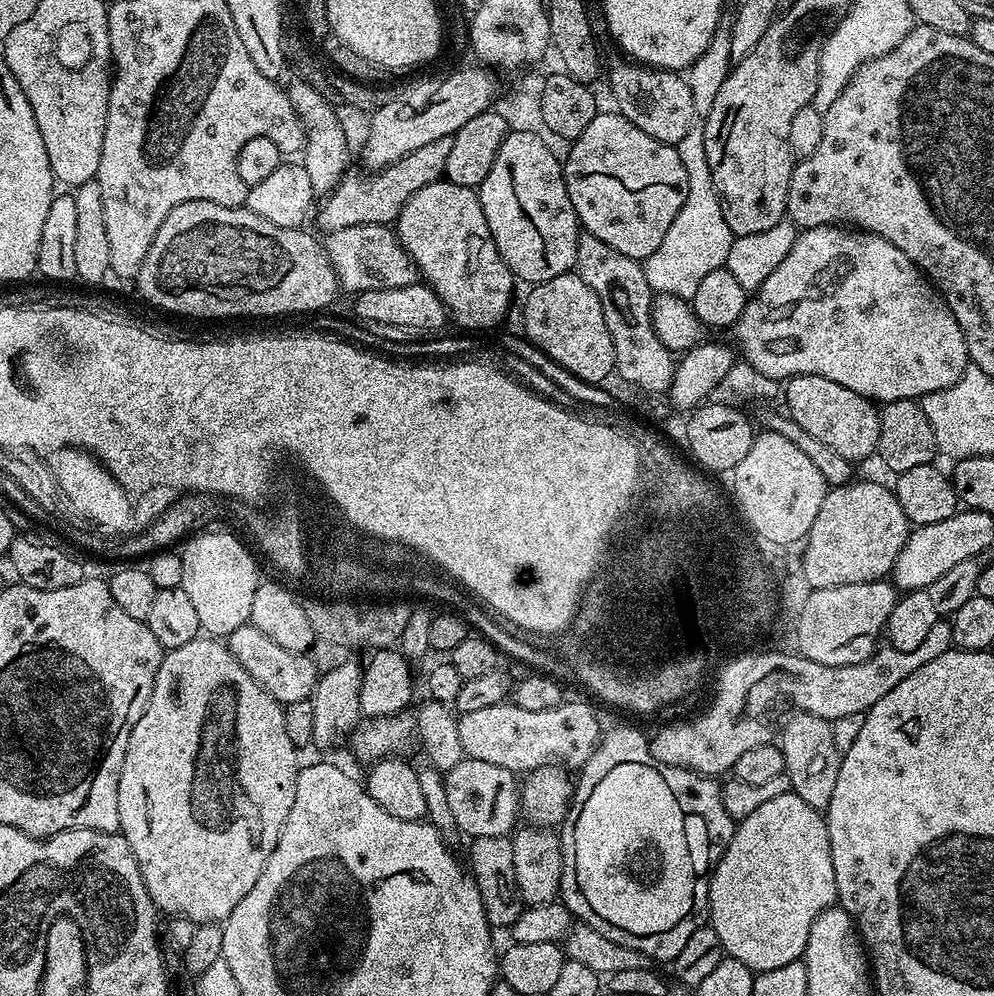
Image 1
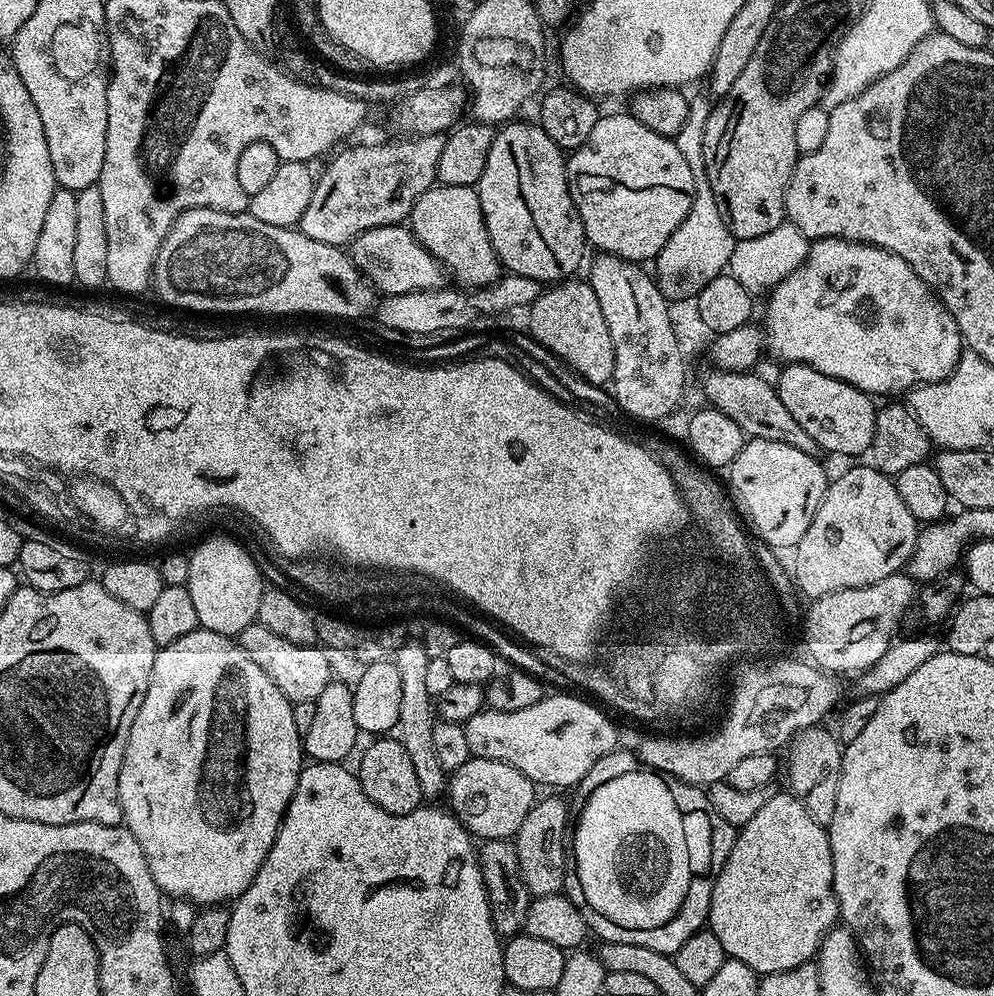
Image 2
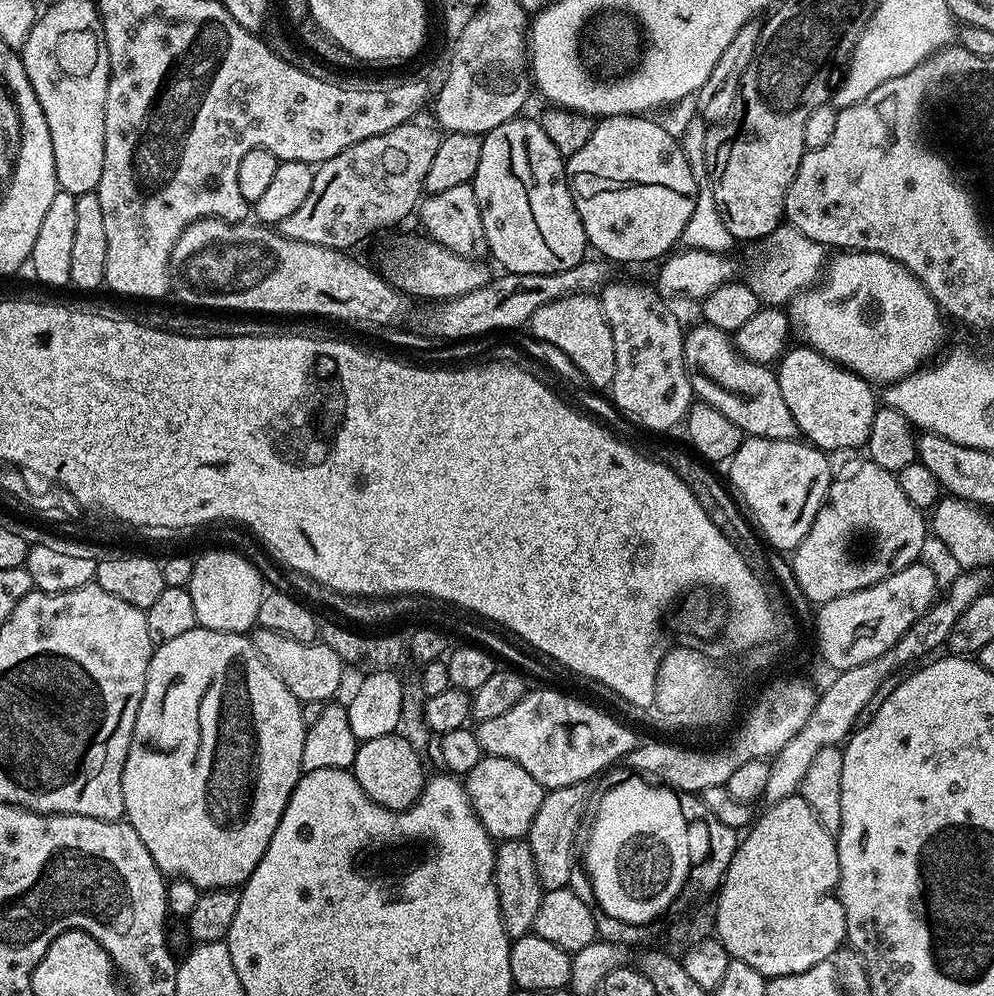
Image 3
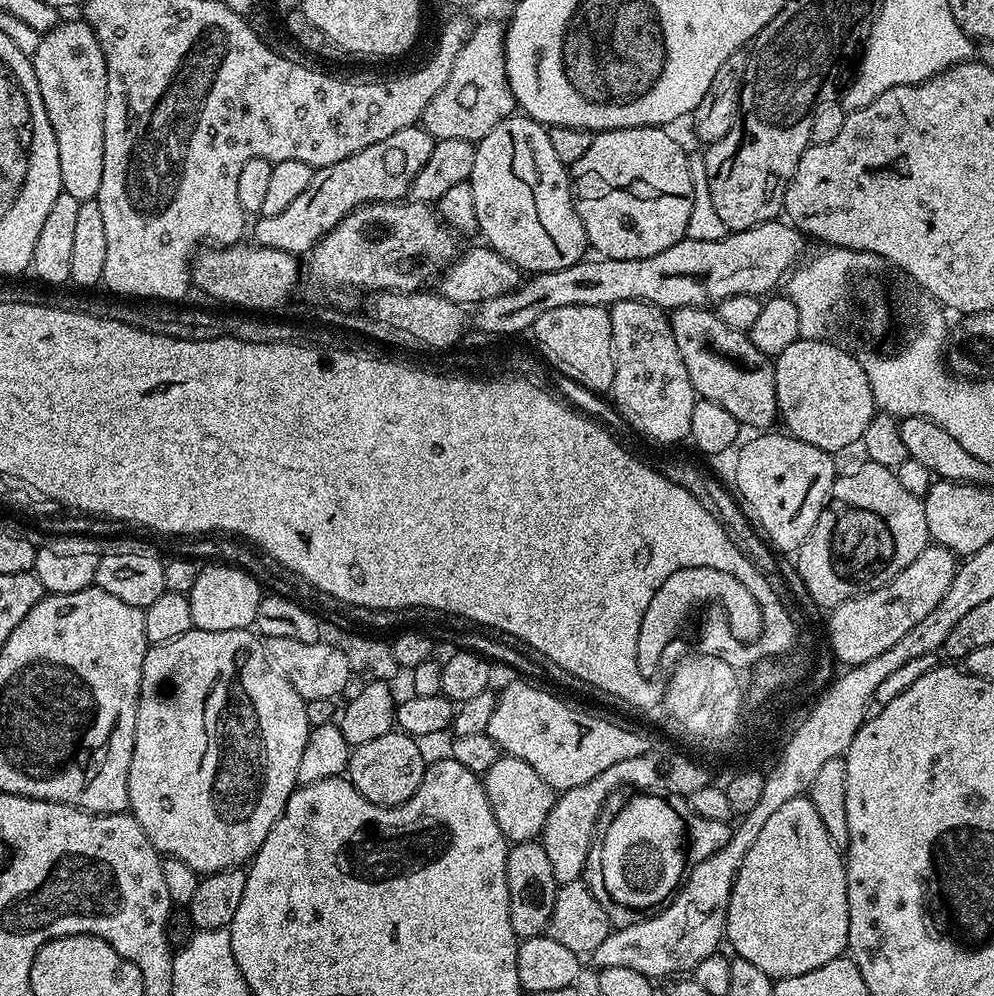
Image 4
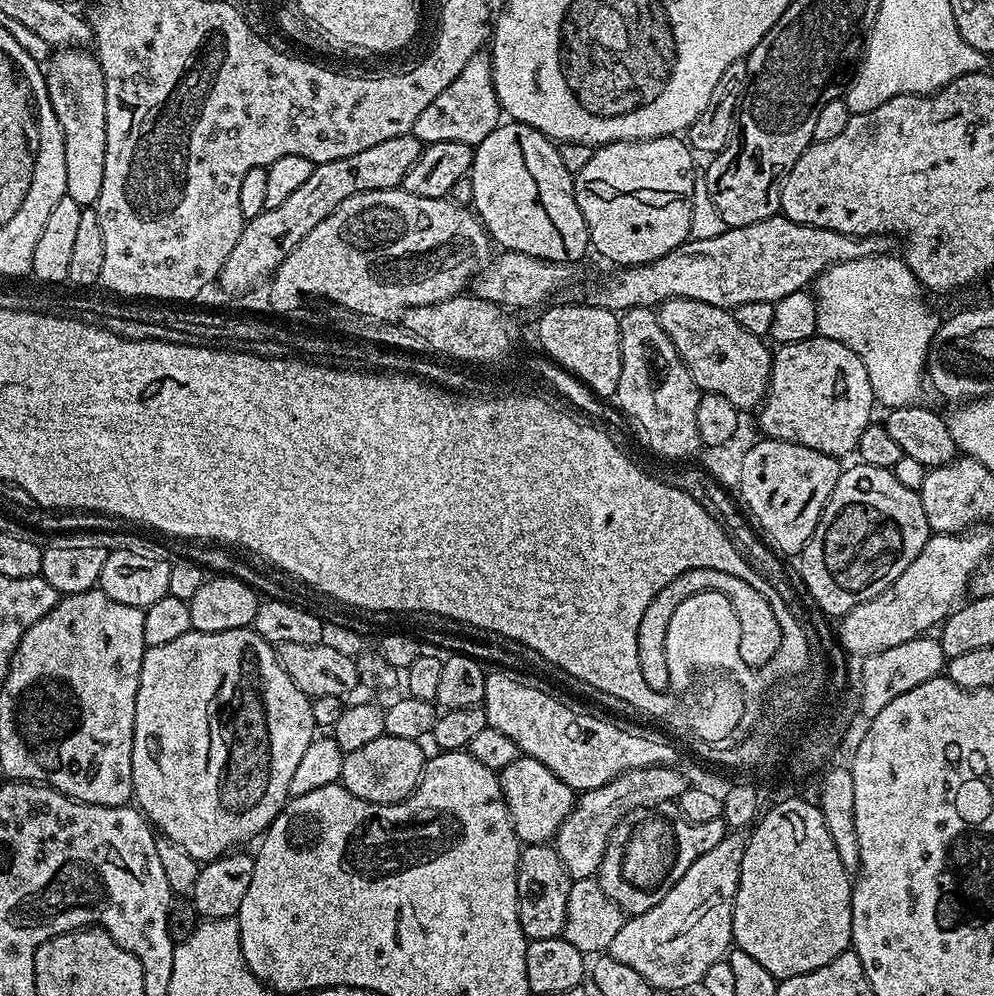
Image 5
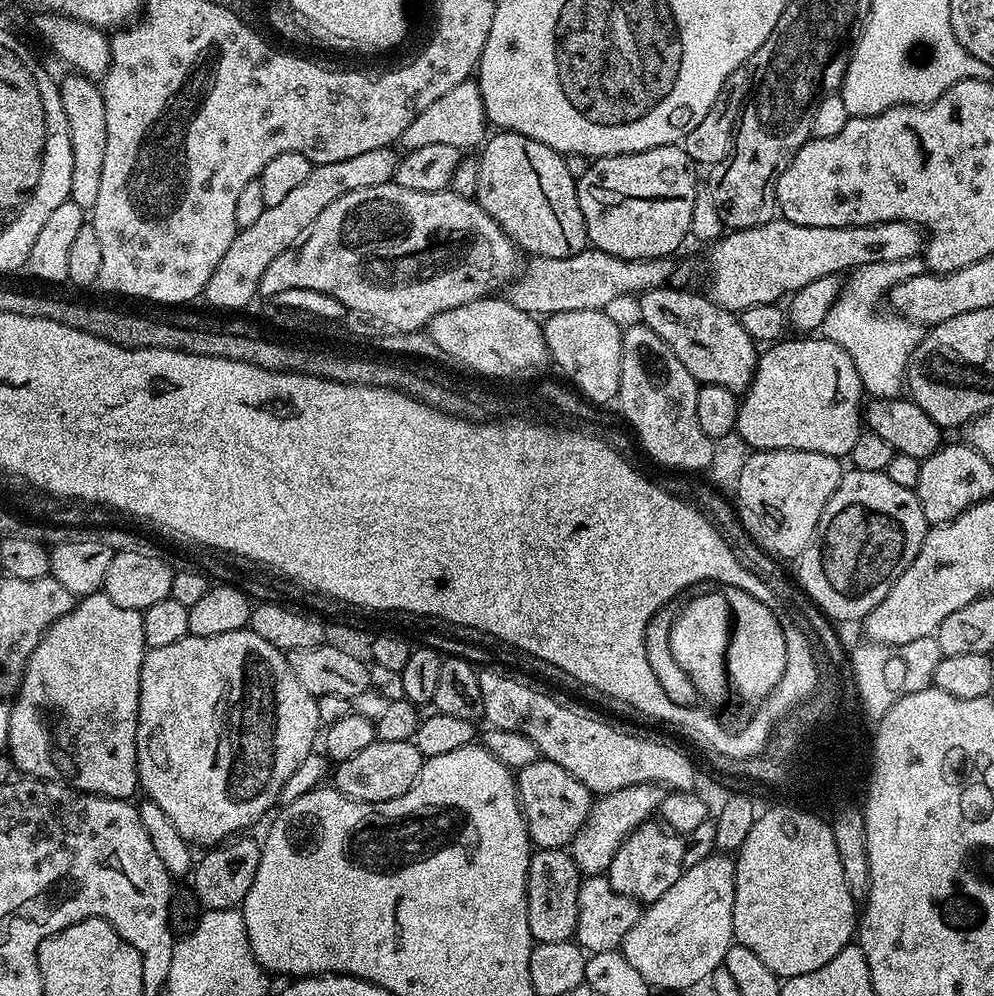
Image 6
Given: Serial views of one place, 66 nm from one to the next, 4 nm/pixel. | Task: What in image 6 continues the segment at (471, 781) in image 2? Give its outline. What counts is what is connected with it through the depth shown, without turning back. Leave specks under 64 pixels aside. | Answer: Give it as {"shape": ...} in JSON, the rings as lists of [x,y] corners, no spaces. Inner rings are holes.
{"shape":[[[543,758],[519,769],[515,777],[516,795],[520,798],[520,809],[528,823],[528,833],[533,845],[536,848],[567,849],[580,827],[588,821],[594,803],[593,792],[582,782],[578,782],[574,774]]]}

